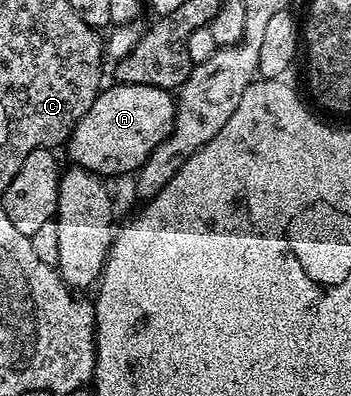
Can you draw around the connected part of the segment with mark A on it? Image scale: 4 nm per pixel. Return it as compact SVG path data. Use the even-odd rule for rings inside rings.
M152 85L113 86L98 92L92 109L80 117L68 140L69 162L99 177L137 172L148 161L152 149L164 142L174 128L176 99L171 92Z

